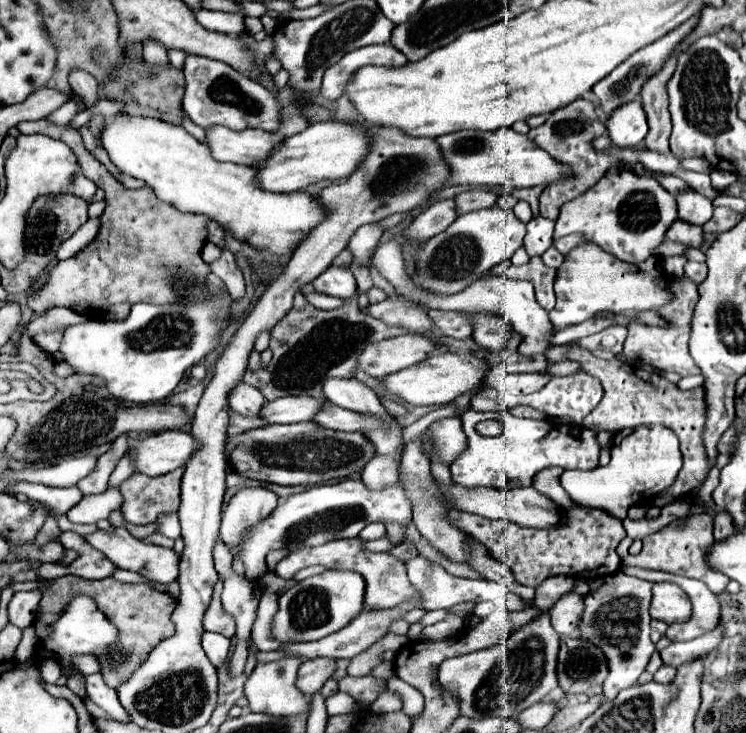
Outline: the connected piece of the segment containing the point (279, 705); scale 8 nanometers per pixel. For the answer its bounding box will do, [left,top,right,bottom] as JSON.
[245,659,307,717]

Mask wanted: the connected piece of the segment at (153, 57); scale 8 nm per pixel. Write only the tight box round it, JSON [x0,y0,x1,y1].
[143,41,167,65]

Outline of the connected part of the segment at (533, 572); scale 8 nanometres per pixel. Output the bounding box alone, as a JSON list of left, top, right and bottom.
[447,505,625,587]

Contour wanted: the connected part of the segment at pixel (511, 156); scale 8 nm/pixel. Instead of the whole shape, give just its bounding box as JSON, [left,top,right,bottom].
[435,129,569,187]

